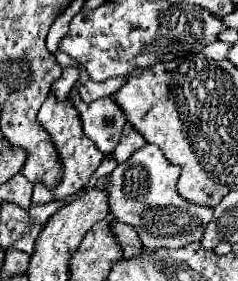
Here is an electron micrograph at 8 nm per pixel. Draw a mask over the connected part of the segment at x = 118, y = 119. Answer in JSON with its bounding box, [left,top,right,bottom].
[71,88,127,154]

